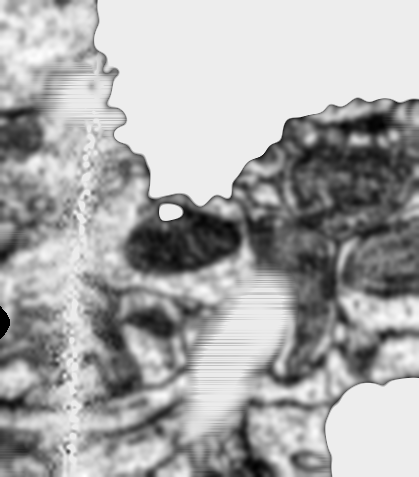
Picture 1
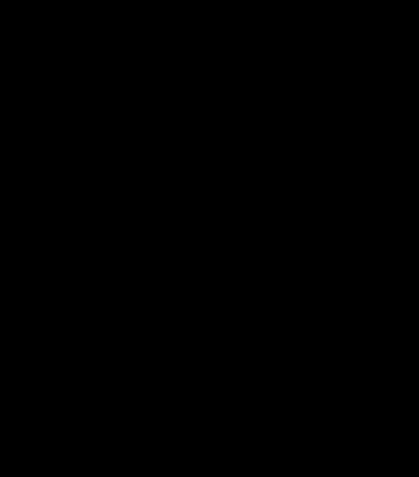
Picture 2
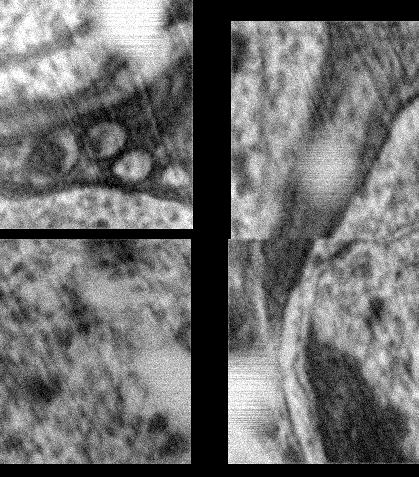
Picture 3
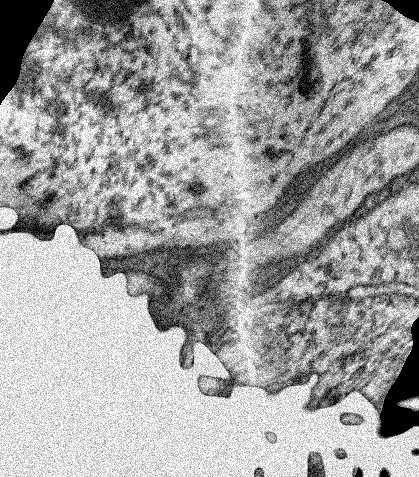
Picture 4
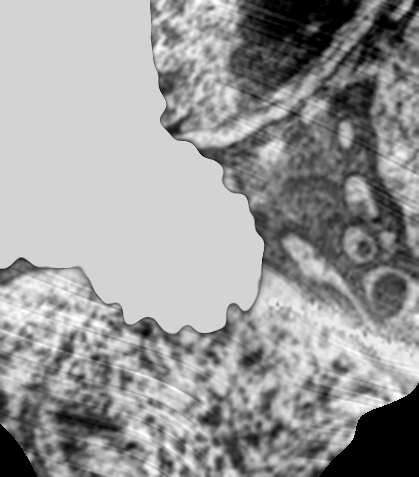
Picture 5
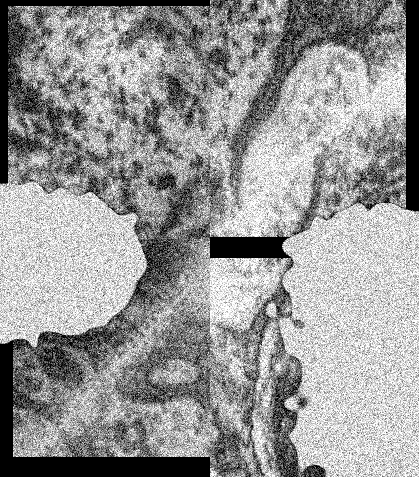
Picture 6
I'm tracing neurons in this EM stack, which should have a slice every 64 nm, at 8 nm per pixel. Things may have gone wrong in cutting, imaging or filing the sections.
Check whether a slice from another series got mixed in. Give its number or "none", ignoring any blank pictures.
1

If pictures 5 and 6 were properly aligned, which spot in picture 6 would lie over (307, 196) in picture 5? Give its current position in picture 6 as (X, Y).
(207, 323)

